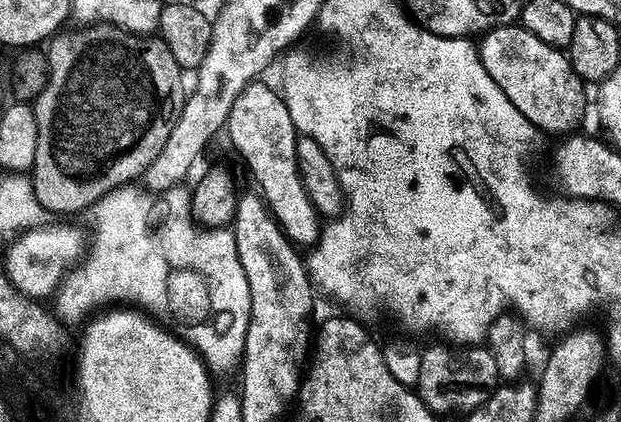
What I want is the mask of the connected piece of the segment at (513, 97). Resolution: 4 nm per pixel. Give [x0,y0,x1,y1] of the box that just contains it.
[477,25,587,137]

